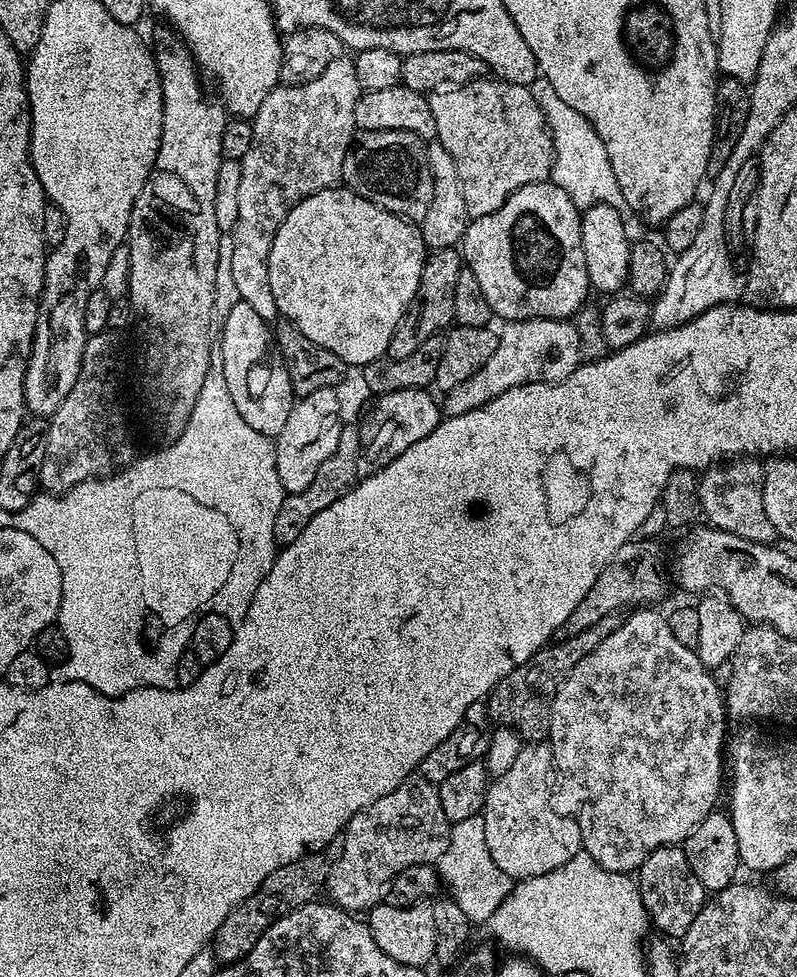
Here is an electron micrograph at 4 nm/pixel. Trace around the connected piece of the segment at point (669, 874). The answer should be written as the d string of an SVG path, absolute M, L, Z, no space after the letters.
M674 844L654 850L654 854L650 854L646 862L642 862L638 869L638 883L651 927L657 928L660 931L657 933L668 938L682 938L686 930L690 930L694 918L698 918L698 910L702 910L706 902L702 882L698 882L694 870L690 870L690 862L686 862L683 847Z

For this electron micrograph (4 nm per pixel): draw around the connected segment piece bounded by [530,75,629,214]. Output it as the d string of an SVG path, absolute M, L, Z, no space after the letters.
M537 75L530 87L534 102L538 102L544 121L548 124L548 131L552 134L551 183L566 190L566 194L570 194L570 202L574 202L574 206L581 210L595 204L605 204L614 206L614 210L622 214L627 213L629 209L626 198L622 198L622 186L618 186L618 178L614 178L614 166L610 166L606 146L594 126L590 126L590 122L586 122L586 118L582 118L578 110L573 110L564 101L544 76Z

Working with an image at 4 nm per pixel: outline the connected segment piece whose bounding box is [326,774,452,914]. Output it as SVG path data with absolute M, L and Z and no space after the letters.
M419 774L409 776L394 790L390 790L390 794L378 798L378 802L366 806L361 812L354 814L354 818L350 818L348 827L342 833L344 849L341 850L337 860L331 861L328 870L327 899L345 912L367 913L383 901L384 891L388 889L388 883L392 881L394 874L415 864L435 865L442 858L447 843L450 842L451 828L452 825L448 823L442 810L439 787Z

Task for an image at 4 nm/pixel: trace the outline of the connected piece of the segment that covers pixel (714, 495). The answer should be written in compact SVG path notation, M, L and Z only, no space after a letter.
M732 458L707 469L698 480L700 507L706 520L708 516L707 523L713 528L721 528L730 534L738 534L738 538L750 538L750 542L772 544L777 539L777 535L774 526L770 526L770 518L766 518L766 510L762 507L763 481L764 464L756 458Z

